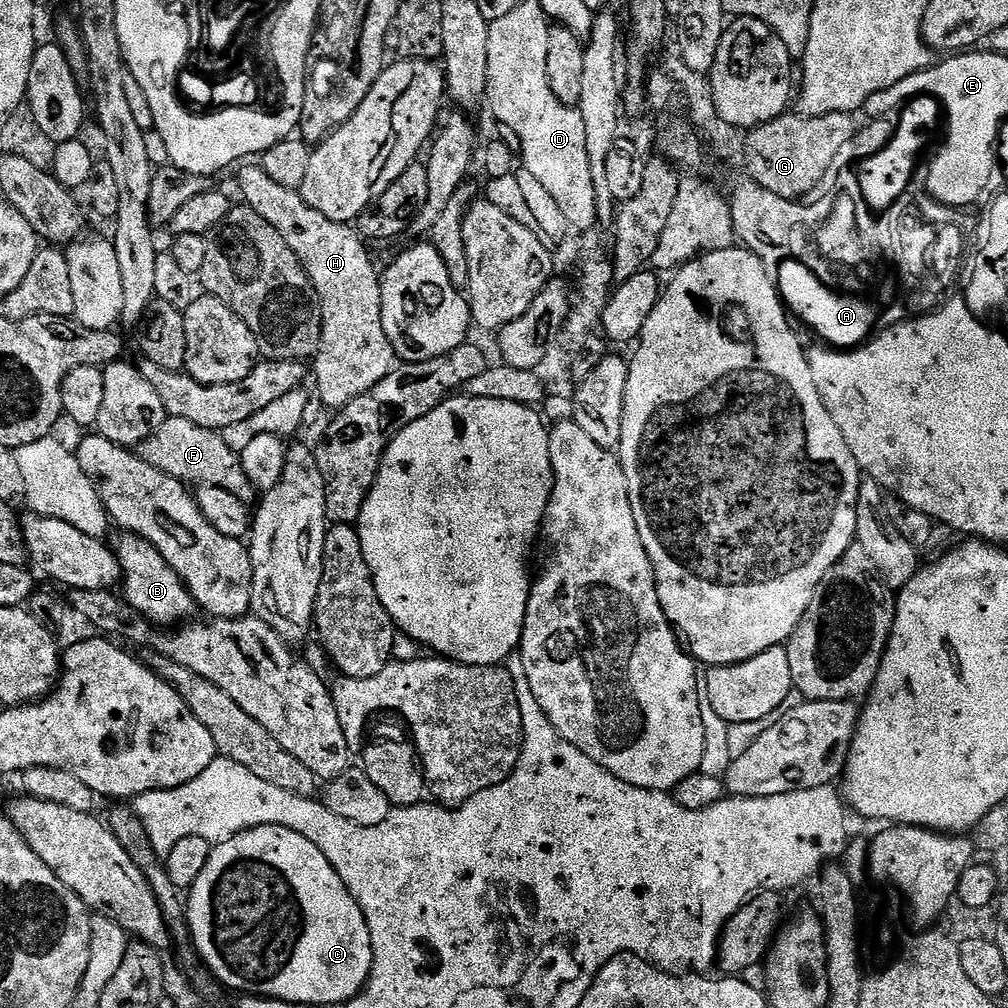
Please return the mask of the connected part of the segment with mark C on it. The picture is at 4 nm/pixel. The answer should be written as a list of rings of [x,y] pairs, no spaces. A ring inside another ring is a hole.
[[[258,826],[219,841],[187,893],[186,919],[199,959],[225,989],[237,988],[240,994],[285,1000],[298,1006],[347,1005],[370,978],[374,950],[358,902],[338,878],[326,854],[292,828]]]

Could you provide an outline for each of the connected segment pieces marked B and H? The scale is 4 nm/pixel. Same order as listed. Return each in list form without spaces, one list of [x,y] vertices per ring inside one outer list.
[[[125,533],[121,537],[116,553],[123,576],[122,592],[128,603],[158,626],[172,626],[189,619],[196,610],[196,603],[187,584],[147,541],[135,533]]]
[[[245,163],[240,170],[240,192],[244,195],[243,203],[258,214],[262,214],[262,218],[266,218],[266,222],[270,222],[270,226],[274,226],[274,230],[278,230],[282,238],[286,238],[286,246],[294,250],[298,262],[302,262],[318,294],[322,310],[322,334],[320,349],[316,351],[314,357],[316,392],[320,395],[321,402],[326,407],[332,408],[331,410],[344,408],[350,402],[354,402],[354,398],[366,394],[366,390],[378,386],[382,378],[392,373],[398,360],[396,352],[386,338],[386,330],[382,330],[381,273],[378,268],[376,272],[376,264],[368,253],[369,245],[351,223],[339,224],[326,218],[326,214],[318,214],[314,206],[310,206],[302,199],[297,189],[278,186],[278,182],[274,182],[274,178],[270,178],[270,174],[266,174],[266,170],[259,163]]]

